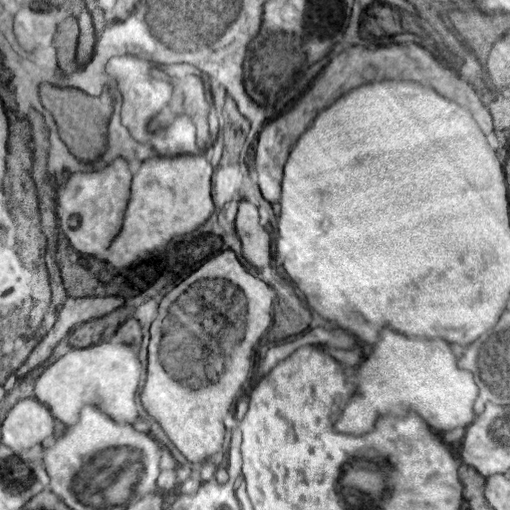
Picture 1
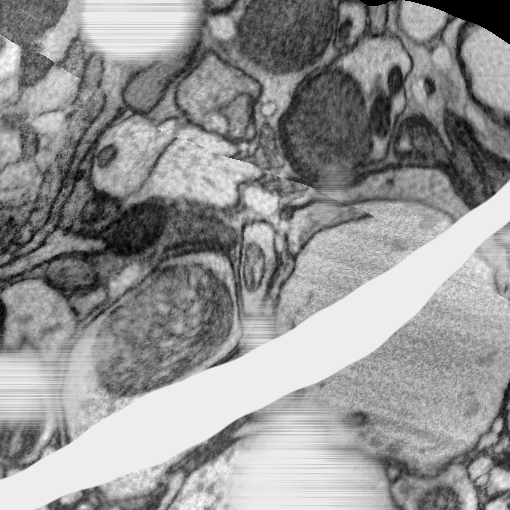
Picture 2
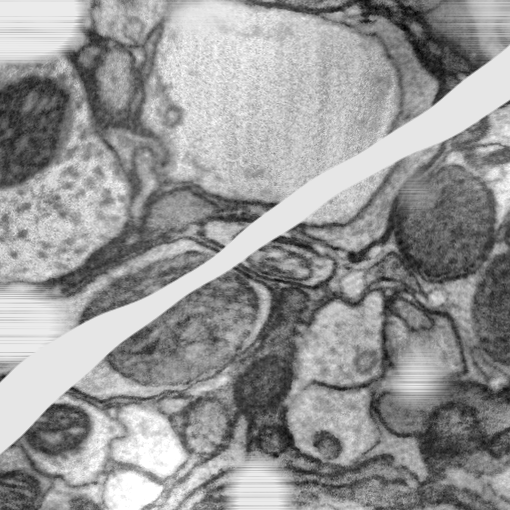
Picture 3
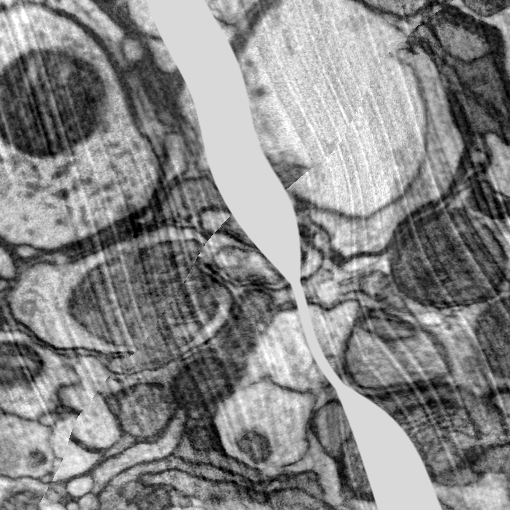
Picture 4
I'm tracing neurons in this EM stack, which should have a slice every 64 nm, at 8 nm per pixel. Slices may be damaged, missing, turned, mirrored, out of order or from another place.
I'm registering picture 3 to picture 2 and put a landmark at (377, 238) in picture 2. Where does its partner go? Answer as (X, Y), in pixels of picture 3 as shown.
(354, 148)

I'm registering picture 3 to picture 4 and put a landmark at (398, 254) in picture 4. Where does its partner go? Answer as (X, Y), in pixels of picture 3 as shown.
(398, 233)

